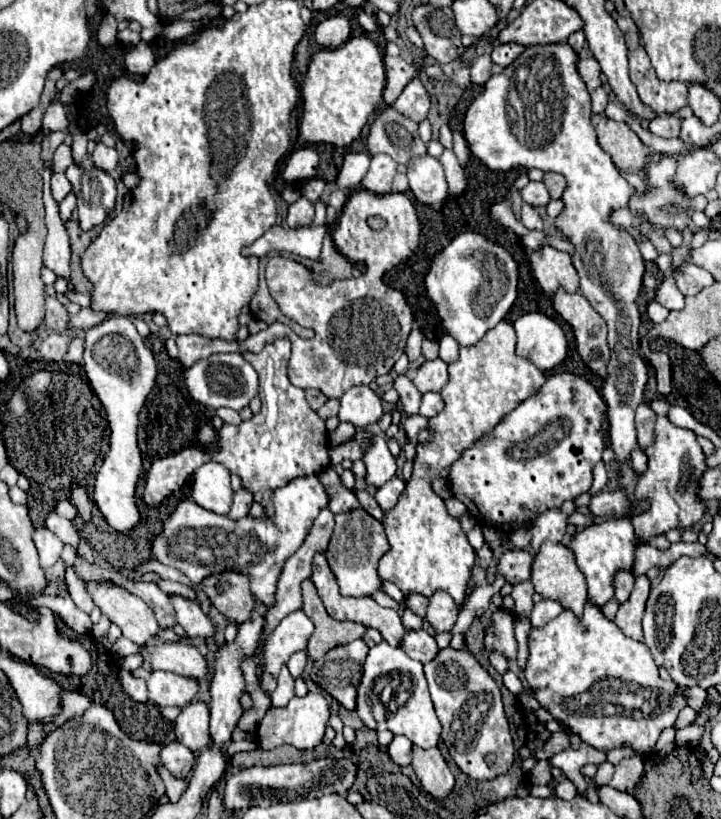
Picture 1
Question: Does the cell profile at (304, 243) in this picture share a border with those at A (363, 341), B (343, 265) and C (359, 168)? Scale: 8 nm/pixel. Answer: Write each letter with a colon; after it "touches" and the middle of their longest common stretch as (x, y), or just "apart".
A: touches (279, 253)
B: touches (309, 258)
C: apart

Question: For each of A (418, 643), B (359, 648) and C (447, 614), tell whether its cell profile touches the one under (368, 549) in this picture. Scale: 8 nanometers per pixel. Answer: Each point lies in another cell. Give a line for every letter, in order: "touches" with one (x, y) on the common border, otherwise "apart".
A: apart
B: apart
C: apart

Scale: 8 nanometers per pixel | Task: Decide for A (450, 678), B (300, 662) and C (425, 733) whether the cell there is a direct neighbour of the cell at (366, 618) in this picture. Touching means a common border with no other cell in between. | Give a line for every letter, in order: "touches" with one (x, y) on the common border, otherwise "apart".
A: apart
B: apart
C: touches (390, 644)

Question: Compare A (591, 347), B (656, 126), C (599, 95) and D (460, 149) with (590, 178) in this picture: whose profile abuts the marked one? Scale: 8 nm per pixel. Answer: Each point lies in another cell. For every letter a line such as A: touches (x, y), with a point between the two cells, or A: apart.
A: touches (604, 325)
B: apart
C: touches (590, 104)
D: touches (466, 142)

